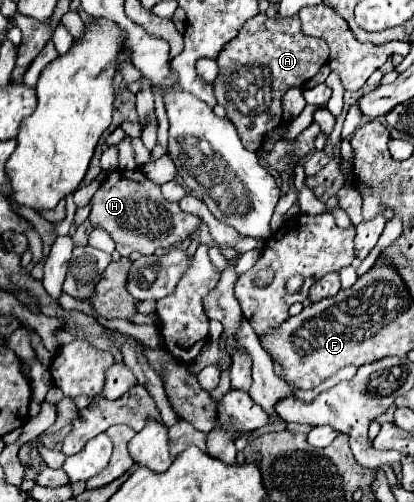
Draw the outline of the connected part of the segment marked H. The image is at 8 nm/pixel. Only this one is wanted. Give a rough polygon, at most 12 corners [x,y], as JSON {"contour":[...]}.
{"contour":[[114,169],[92,197],[92,225],[122,257],[168,249],[200,219],[140,169]]}

